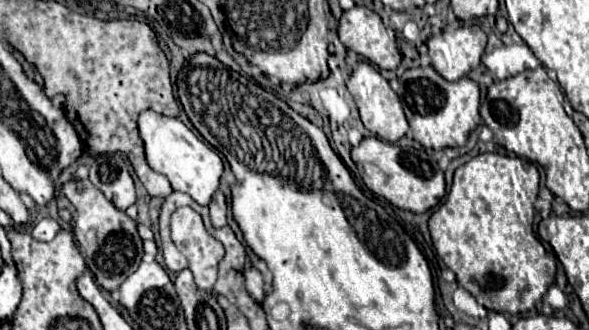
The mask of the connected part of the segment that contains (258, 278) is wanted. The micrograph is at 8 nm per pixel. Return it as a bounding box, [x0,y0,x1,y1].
[243,267,265,305]

